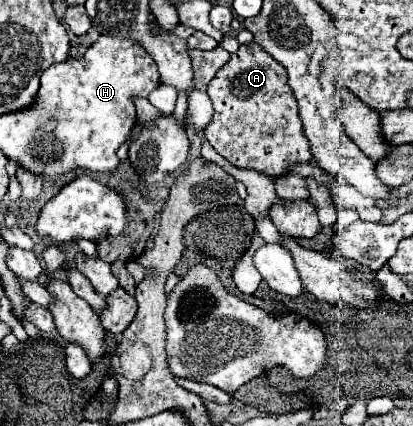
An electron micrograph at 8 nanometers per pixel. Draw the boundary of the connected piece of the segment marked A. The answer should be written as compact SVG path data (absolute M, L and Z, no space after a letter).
M240 45L240 49L230 57L230 61L216 73L216 77L208 85L208 97L214 103L214 117L206 127L204 135L210 141L210 145L232 165L242 169L254 169L276 179L288 173L294 165L310 161L310 141L304 135L298 117L298 103L288 85L286 69L280 67L280 63L272 55L266 55L266 51L260 45Z

